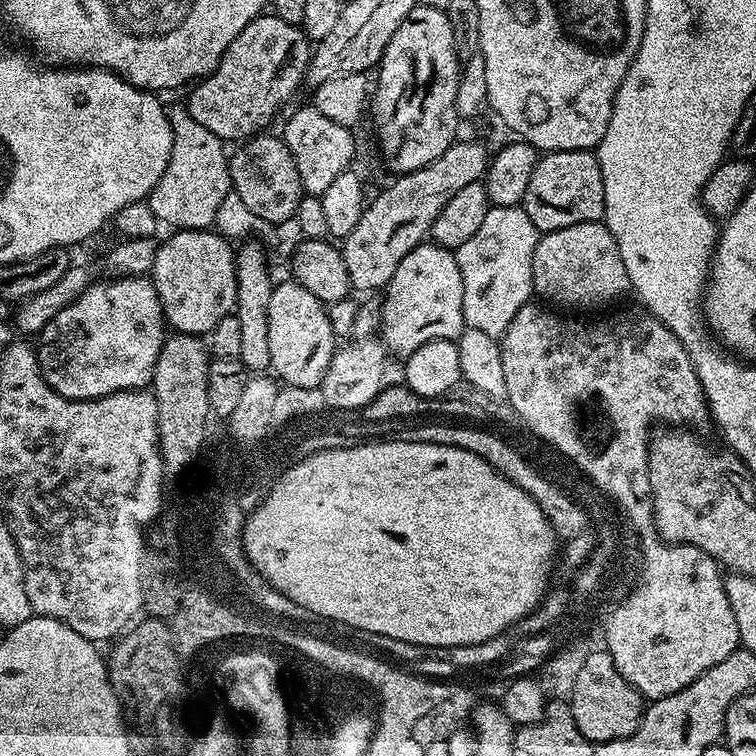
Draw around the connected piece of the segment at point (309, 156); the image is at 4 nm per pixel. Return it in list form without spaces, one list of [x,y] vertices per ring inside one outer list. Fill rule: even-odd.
[[[305,106],[300,108],[284,124],[282,139],[294,154],[294,166],[298,166],[298,178],[302,178],[305,193],[319,196],[334,183],[338,174],[349,171],[353,167],[352,155],[356,152],[356,140],[353,129],[338,126],[338,122],[330,122],[322,110]]]

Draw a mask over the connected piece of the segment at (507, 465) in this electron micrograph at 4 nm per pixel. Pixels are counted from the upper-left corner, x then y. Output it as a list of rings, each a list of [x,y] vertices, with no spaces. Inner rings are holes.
[[[444,423],[448,424],[424,424],[421,428],[408,428],[405,432],[402,432],[403,439],[410,442],[425,440],[435,444],[449,444],[450,446],[458,446],[462,450],[470,450],[474,454],[478,454],[490,466],[497,468],[507,480],[514,482],[522,490],[526,490],[526,494],[530,494],[530,498],[534,498],[534,502],[538,502],[538,506],[552,523],[552,529],[554,529],[561,541],[576,542],[583,539],[585,532],[583,521],[588,516],[587,511],[581,506],[579,508],[558,485],[551,484],[514,445],[507,444],[502,437],[495,436],[494,433],[487,432],[484,428],[459,428],[456,425],[459,423]]]

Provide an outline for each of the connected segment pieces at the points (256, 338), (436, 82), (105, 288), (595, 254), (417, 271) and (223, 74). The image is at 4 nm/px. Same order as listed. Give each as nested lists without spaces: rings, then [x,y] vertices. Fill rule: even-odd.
[[[244,244],[235,249],[237,298],[234,315],[242,326],[242,350],[238,359],[252,374],[264,374],[272,367],[270,362],[270,294],[274,287],[274,279],[268,273],[268,256],[264,253],[265,245]]]
[[[416,5],[416,8],[410,10],[409,16],[401,22],[397,30],[394,31],[393,37],[390,38],[389,44],[385,48],[385,52],[381,56],[378,65],[378,71],[374,76],[374,91],[370,96],[370,120],[372,116],[372,124],[376,127],[376,140],[380,143],[380,152],[384,155],[384,160],[393,168],[393,173],[403,174],[405,172],[413,172],[422,166],[432,164],[434,158],[438,158],[451,146],[457,139],[456,123],[458,117],[456,115],[456,103],[454,102],[454,94],[458,94],[458,78],[460,77],[460,67],[458,66],[458,58],[454,50],[454,30],[450,30],[450,18],[447,11],[442,9],[431,9],[430,6]]]
[[[147,275],[101,278],[91,284],[80,297],[66,305],[60,313],[54,315],[54,318],[50,318],[48,324],[38,333],[40,344],[38,343],[38,347],[36,348],[36,357],[40,363],[42,374],[46,378],[46,382],[55,392],[62,394],[67,400],[97,400],[115,392],[129,392],[131,388],[147,389],[152,383],[152,375],[156,369],[158,354],[162,350],[165,339],[166,321],[163,306],[159,302],[159,296],[156,293],[154,284]]]
[[[601,221],[576,223],[541,235],[534,252],[532,283],[538,296],[568,306],[600,306],[631,289],[617,242]]]
[[[425,242],[410,250],[398,262],[392,283],[382,292],[382,339],[391,355],[406,358],[426,340],[456,340],[466,327],[463,293],[455,251],[435,242]]]
[[[271,14],[256,16],[230,42],[230,46],[222,54],[218,66],[209,76],[205,76],[191,89],[192,93],[186,99],[188,112],[201,126],[218,137],[223,142],[243,142],[259,133],[267,126],[272,115],[295,94],[305,83],[305,72],[308,68],[310,41],[304,34],[303,27],[282,22],[282,18]]]

